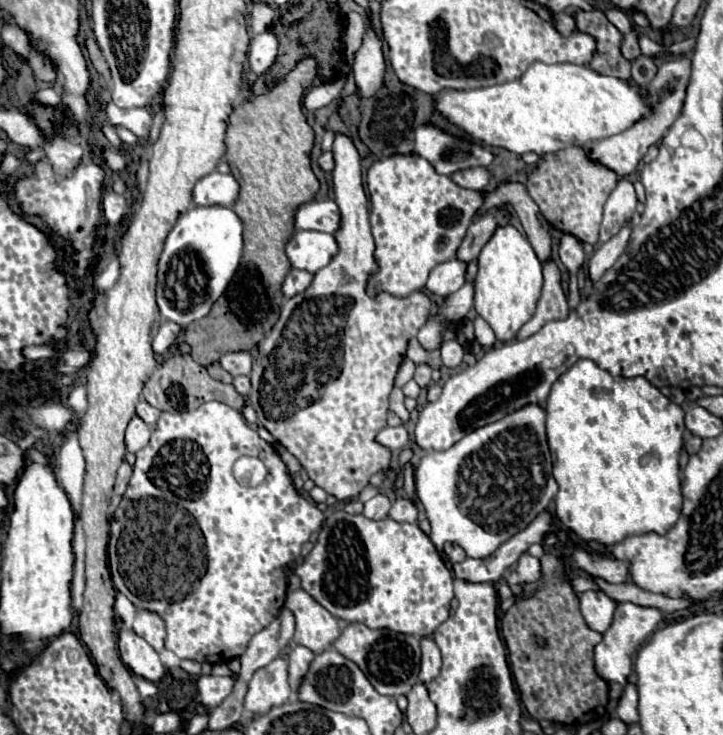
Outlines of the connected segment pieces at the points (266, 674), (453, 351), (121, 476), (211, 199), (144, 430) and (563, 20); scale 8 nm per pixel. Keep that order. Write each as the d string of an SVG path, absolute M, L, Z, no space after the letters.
M277 658L269 666L253 674L245 696L245 708L253 714L265 714L273 706L285 704L289 696L291 690L287 682L287 662L283 658Z
M445 340L441 344L441 362L447 366L447 368L457 368L461 366L463 362L463 346L457 342L457 340Z
M123 460L123 464L121 464L119 470L117 470L117 482L115 482L115 492L117 492L117 494L123 494L123 492L125 492L129 478L131 478L131 466Z
M207 174L193 188L197 206L233 206L239 196L239 184L231 174Z
M133 416L129 426L127 426L127 432L125 432L125 446L129 452L137 452L141 450L147 442L149 442L149 426L139 418L139 416Z
M565 12L553 16L553 22L555 22L555 28L557 28L559 32L573 32L573 28L575 28L573 16L569 16L569 14L565 14Z

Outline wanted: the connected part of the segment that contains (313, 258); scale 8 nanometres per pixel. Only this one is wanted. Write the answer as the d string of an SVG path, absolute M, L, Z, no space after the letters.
M299 230L285 244L285 254L291 268L311 274L327 266L337 250L337 242L331 234L315 230Z

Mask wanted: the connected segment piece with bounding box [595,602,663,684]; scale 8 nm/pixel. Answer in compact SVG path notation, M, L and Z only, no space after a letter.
M619 602L615 616L613 616L613 624L609 626L609 630L605 630L603 642L597 644L597 648L595 648L595 668L597 668L599 676L605 678L607 682L627 684L627 676L631 672L635 650L643 644L643 640L647 640L651 636L651 632L661 622L663 622L663 612L659 608L639 606L639 604L631 604L631 602Z

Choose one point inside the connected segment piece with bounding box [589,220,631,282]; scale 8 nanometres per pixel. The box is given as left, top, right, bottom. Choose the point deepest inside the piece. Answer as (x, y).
(606, 254)

